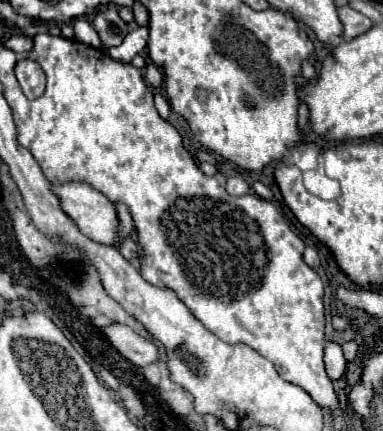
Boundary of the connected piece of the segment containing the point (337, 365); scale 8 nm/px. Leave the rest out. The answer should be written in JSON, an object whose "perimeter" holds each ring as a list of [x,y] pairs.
{"perimeter":[[[326,343],[326,351],[324,351],[324,365],[326,365],[326,373],[332,381],[340,381],[344,371],[346,371],[346,359],[342,355],[342,347],[338,343]]]}

